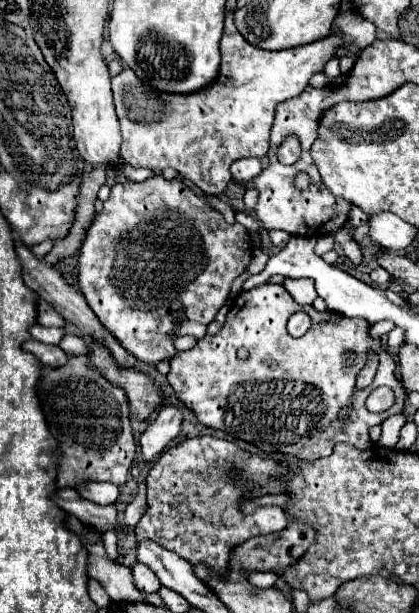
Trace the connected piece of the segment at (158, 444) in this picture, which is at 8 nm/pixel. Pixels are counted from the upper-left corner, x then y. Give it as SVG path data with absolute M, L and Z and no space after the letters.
M161 408L157 418L147 426L147 430L141 434L141 454L145 462L151 462L157 454L161 454L167 444L179 434L181 428L181 412L177 408Z

